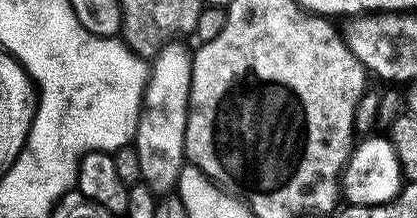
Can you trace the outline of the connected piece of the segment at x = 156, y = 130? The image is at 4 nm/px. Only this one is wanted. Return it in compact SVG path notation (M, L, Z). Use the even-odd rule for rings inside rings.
M174 40L164 46L152 59L149 82L145 86L145 97L141 113L137 115L135 145L139 156L141 181L160 196L170 193L181 176L181 167L186 165L185 129L189 115L189 89L193 75L193 54L191 50Z

